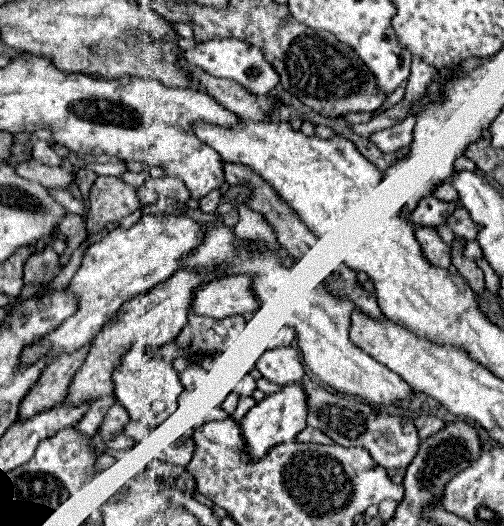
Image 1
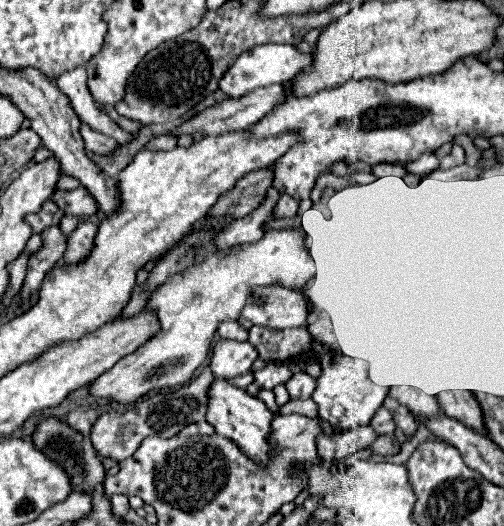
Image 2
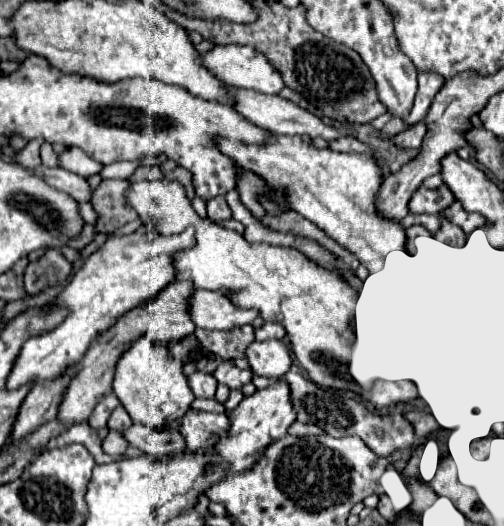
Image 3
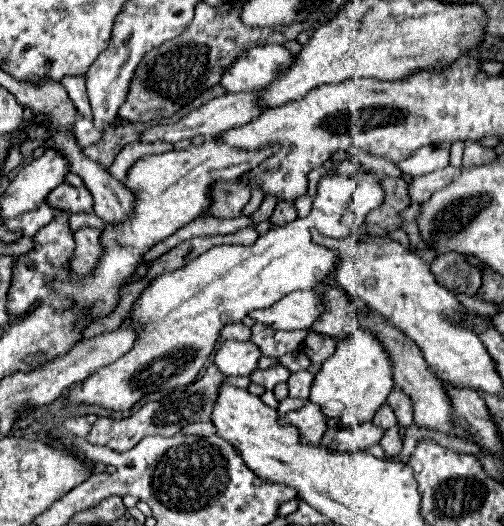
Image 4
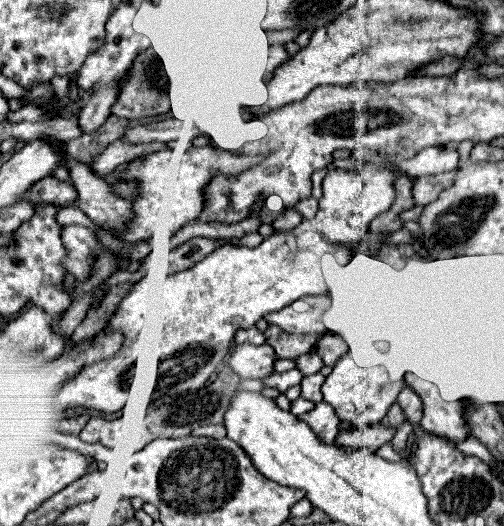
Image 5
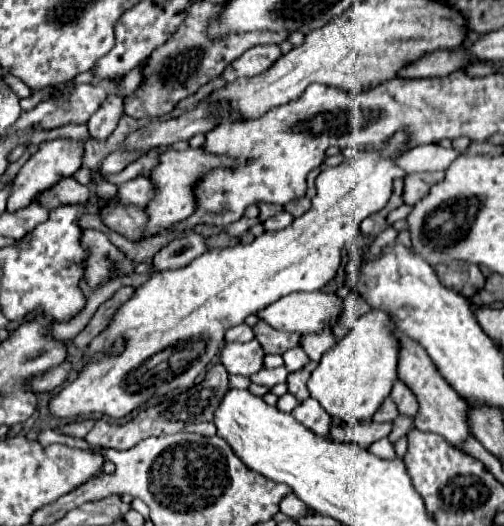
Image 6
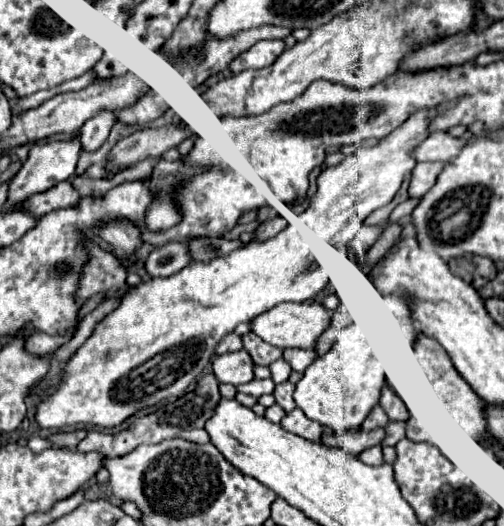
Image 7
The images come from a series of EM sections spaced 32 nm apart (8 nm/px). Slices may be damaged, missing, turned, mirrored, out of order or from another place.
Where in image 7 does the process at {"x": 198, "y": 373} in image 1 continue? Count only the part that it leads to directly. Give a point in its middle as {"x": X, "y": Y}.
{"x": 284, "y": 393}

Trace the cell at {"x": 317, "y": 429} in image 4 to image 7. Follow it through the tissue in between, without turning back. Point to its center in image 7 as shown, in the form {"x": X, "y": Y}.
{"x": 298, "y": 423}

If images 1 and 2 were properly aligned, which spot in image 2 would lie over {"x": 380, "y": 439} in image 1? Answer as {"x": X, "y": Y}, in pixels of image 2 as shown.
{"x": 130, "y": 432}

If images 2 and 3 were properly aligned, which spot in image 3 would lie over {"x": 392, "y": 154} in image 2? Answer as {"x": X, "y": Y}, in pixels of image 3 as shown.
{"x": 111, "y": 154}

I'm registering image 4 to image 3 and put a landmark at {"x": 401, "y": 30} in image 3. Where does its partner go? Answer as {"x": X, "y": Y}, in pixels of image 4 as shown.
{"x": 102, "y": 30}

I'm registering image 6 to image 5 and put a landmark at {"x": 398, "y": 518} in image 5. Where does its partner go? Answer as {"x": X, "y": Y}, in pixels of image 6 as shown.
{"x": 392, "y": 516}

